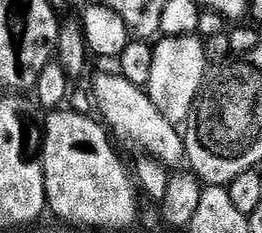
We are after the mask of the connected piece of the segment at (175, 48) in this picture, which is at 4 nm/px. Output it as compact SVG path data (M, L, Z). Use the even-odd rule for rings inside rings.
M198 35L163 36L154 41L152 50L153 66L149 70L149 80L145 89L147 96L165 114L172 124L184 123L193 106L193 98L197 98L197 90L201 86L203 76L209 67L209 57L204 41Z

